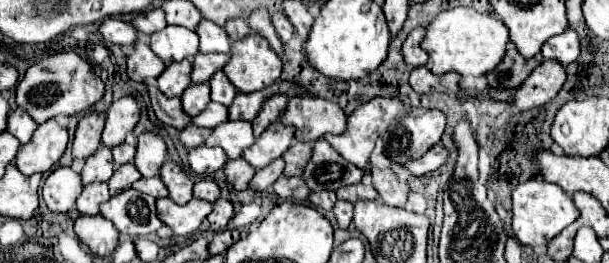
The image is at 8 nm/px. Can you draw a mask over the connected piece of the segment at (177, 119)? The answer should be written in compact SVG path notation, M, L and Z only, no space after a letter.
M149 84L149 94L151 94L151 104L155 110L155 116L165 126L173 126L177 130L183 130L185 126L191 124L189 114L185 114L185 110L181 110L179 98L167 98L155 84Z

